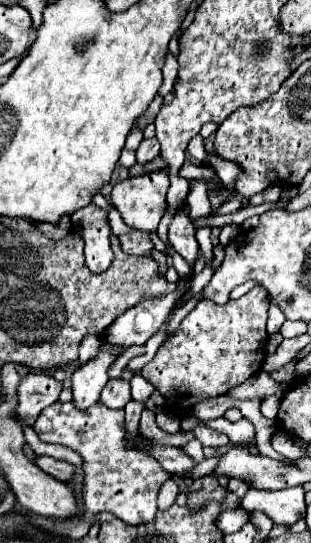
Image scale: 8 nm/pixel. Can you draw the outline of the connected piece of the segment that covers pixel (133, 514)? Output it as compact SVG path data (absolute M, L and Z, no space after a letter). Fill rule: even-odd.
M53 403L35 421L35 433L43 443L57 443L71 447L83 457L85 485L83 507L87 513L97 515L109 511L127 525L149 523L157 513L157 491L171 475L155 463L155 459L141 449L127 445L127 433L123 427L123 411L107 409L95 403L89 411L75 409L73 403Z

